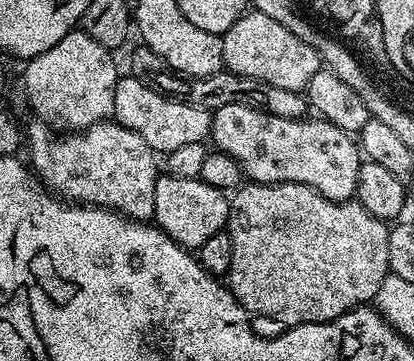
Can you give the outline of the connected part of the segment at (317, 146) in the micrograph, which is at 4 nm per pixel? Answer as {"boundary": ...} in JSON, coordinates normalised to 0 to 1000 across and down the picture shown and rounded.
{"boundary":[[[556,285],[556,296],[527,296],[512,313],[507,391],[575,449],[601,504],[669,512],[698,501],[749,518],[800,557],[853,554],[874,454],[862,382],[807,341],[754,332],[681,330],[681,319],[657,319],[638,302]]]}

